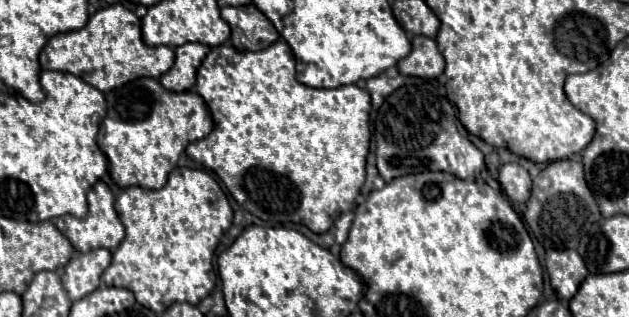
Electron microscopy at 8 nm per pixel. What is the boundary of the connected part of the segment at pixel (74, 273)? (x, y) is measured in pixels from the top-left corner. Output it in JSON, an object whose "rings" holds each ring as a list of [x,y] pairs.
{"rings":[[[93,249],[89,253],[77,253],[61,269],[61,283],[71,301],[77,301],[99,287],[101,273],[111,263],[107,249]]]}

